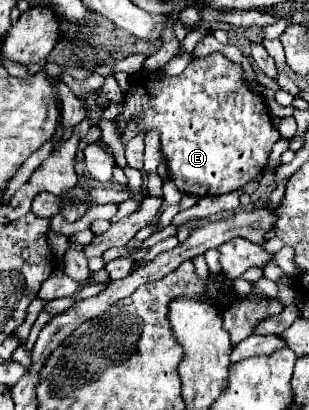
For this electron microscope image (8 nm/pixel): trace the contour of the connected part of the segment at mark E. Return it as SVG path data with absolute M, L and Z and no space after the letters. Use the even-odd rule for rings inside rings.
M222 53L194 59L180 75L166 79L160 79L156 73L152 77L152 73L140 71L124 95L124 111L114 123L122 133L122 143L128 143L140 131L158 129L162 137L162 151L170 167L170 179L182 193L196 197L226 195L258 177L268 163L272 145L280 139L280 133L274 129L272 117L266 111L264 99L252 93L248 83L242 79L242 67L228 61Z

